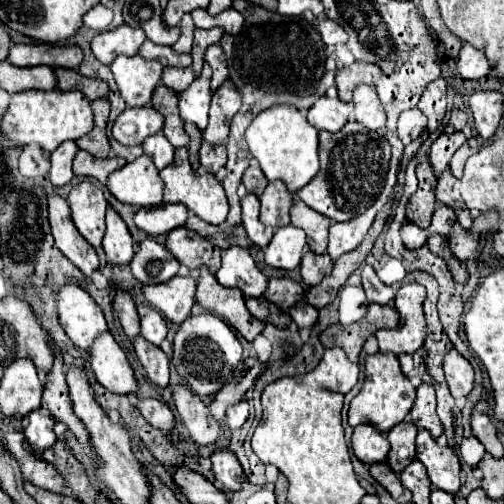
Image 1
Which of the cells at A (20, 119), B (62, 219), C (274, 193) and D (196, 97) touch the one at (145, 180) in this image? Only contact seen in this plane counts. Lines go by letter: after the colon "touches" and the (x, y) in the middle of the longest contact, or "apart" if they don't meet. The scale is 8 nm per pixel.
A: apart
B: apart
C: apart
D: apart

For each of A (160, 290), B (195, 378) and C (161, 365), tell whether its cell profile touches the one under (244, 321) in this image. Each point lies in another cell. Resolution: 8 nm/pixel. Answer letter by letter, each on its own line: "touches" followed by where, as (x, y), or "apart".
A: touches (195, 291)
B: touches (224, 320)
C: apart

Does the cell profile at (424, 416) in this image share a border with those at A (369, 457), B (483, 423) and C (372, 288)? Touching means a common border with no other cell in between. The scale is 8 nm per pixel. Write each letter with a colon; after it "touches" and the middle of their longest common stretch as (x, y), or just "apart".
A: apart
B: apart
C: apart

